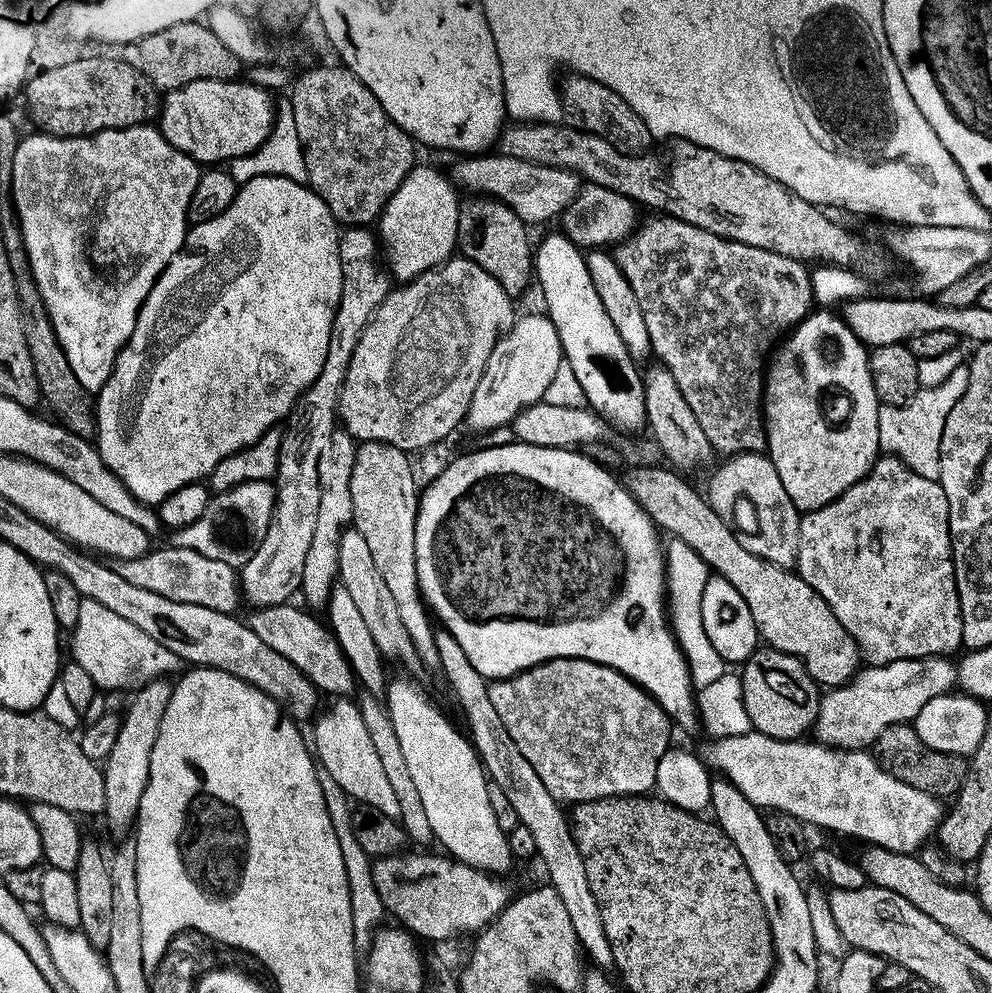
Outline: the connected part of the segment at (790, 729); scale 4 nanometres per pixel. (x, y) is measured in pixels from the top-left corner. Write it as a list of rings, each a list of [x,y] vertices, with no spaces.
[[[757,643],[739,657],[740,664],[734,669],[738,690],[742,693],[742,706],[746,706],[746,718],[755,731],[785,738],[803,729],[813,711],[814,684],[808,675],[782,650]]]

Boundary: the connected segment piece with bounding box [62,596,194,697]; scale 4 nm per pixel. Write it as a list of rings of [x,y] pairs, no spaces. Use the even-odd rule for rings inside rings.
[[[80,596],[78,602],[74,602],[74,610],[67,619],[68,624],[62,628],[62,648],[67,659],[78,662],[78,666],[83,666],[90,678],[94,678],[94,686],[101,697],[104,696],[124,696],[127,692],[135,693],[137,690],[146,690],[150,684],[162,679],[170,678],[176,680],[185,676],[187,672],[193,671],[194,663],[189,659],[182,658],[179,654],[174,654],[165,646],[159,644],[158,640],[150,638],[146,631],[134,626],[127,618],[122,618],[119,614],[114,614],[99,602],[94,602],[92,598]]]

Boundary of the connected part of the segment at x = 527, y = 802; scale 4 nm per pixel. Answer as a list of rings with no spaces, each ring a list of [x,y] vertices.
[[[436,632],[434,636],[436,648],[438,648],[440,655],[441,673],[455,695],[457,704],[468,725],[471,745],[489,781],[496,783],[502,789],[509,803],[514,807],[519,825],[528,830],[548,874],[547,881],[564,903],[576,936],[589,943],[598,962],[605,963],[608,968],[613,969],[610,946],[603,935],[599,912],[596,911],[591,893],[587,888],[583,864],[577,855],[575,845],[569,841],[566,824],[562,822],[560,813],[556,811],[555,798],[548,792],[544,783],[540,781],[537,772],[528,763],[508,734],[504,723],[502,723],[490,701],[489,683],[485,675],[474,669],[474,666],[467,661],[467,657],[464,657],[464,654],[460,652],[460,648],[456,648],[456,644],[452,644],[452,640],[448,640],[448,636]]]

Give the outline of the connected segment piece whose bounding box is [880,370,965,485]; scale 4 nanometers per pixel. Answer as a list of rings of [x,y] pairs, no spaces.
[[[957,371],[938,386],[921,387],[918,398],[909,408],[893,408],[880,417],[880,445],[885,461],[899,469],[912,480],[923,484],[939,485],[940,482],[940,439],[946,422],[962,398],[965,373]]]

